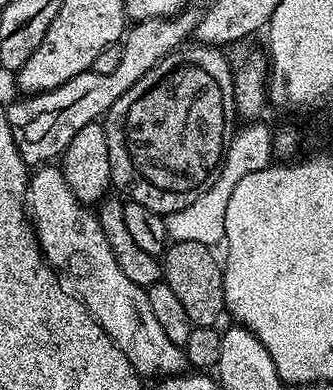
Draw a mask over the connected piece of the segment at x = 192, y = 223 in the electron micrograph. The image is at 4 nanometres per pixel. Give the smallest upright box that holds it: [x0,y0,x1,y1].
[165,119,275,247]

